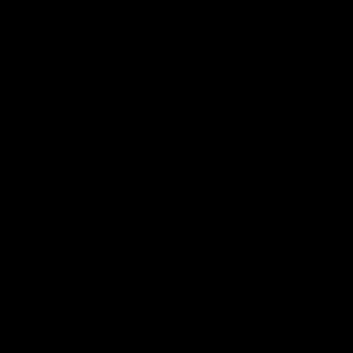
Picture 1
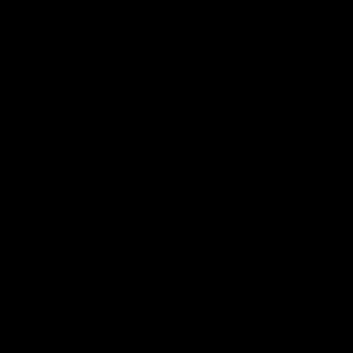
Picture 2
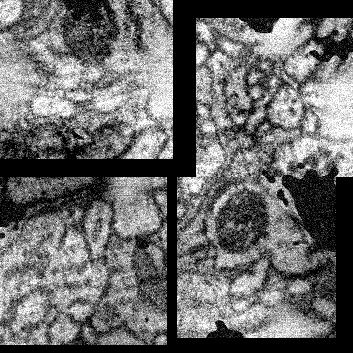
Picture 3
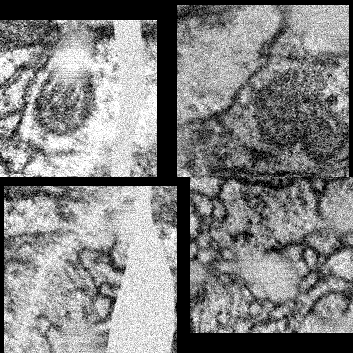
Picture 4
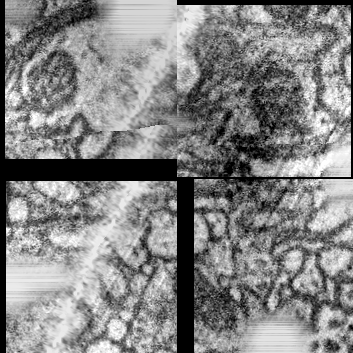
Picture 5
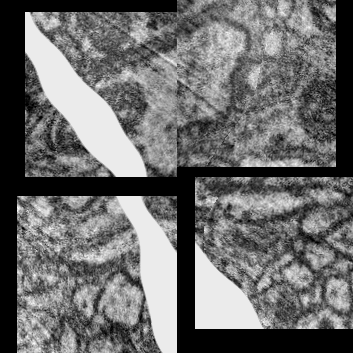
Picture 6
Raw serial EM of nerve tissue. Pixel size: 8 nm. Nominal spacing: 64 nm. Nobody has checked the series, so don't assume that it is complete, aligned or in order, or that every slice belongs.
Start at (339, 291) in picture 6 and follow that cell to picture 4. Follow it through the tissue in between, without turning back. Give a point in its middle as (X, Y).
(331, 307)

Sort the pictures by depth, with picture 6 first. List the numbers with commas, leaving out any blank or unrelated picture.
6, 5, 3, 4

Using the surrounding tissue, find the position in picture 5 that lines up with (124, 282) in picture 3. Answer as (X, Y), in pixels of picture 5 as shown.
(162, 301)

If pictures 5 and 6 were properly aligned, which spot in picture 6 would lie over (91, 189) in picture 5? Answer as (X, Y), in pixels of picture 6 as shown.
(76, 211)

